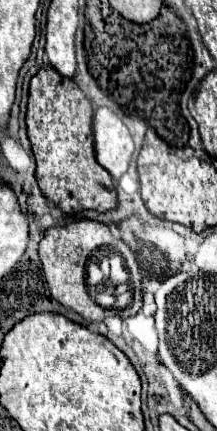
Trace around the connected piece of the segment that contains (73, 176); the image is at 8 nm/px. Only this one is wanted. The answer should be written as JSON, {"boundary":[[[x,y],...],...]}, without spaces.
{"boundary":[[[40,67],[30,81],[26,129],[36,157],[36,177],[42,193],[64,213],[86,209],[108,211],[116,207],[116,191],[110,173],[94,159],[92,147],[92,103],[74,79],[62,77],[52,67]]]}

